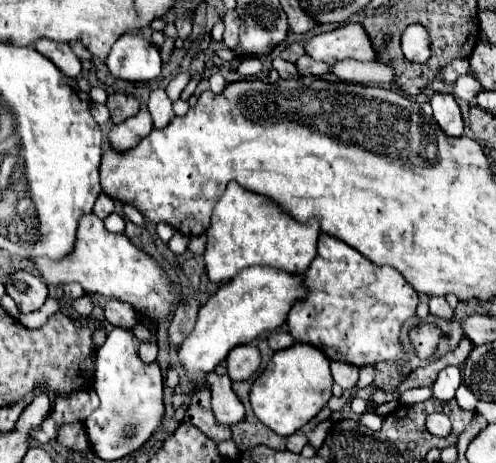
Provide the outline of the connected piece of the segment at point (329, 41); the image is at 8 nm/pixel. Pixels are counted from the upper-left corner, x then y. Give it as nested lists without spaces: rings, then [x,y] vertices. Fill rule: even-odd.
[[[350,22],[332,32],[324,32],[306,40],[306,54],[314,60],[334,64],[338,60],[374,60],[372,44],[362,24]]]

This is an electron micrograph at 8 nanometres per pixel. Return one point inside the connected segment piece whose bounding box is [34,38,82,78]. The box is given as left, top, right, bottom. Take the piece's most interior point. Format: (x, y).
(60, 53)

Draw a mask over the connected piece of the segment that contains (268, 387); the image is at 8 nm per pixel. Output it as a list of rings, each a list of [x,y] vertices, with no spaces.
[[[296,342],[272,356],[270,366],[252,384],[250,404],[264,426],[274,430],[278,436],[292,436],[328,404],[332,396],[332,384],[334,380],[330,376],[328,358],[324,358],[324,354],[320,354],[320,350],[314,346]]]

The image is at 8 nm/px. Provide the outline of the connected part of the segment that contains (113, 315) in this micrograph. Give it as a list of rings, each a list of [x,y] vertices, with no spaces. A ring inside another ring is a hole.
[[[108,300],[104,306],[104,316],[112,326],[122,326],[122,328],[134,328],[138,324],[136,312],[132,310],[132,306],[128,306],[126,302],[116,302],[116,300]]]

